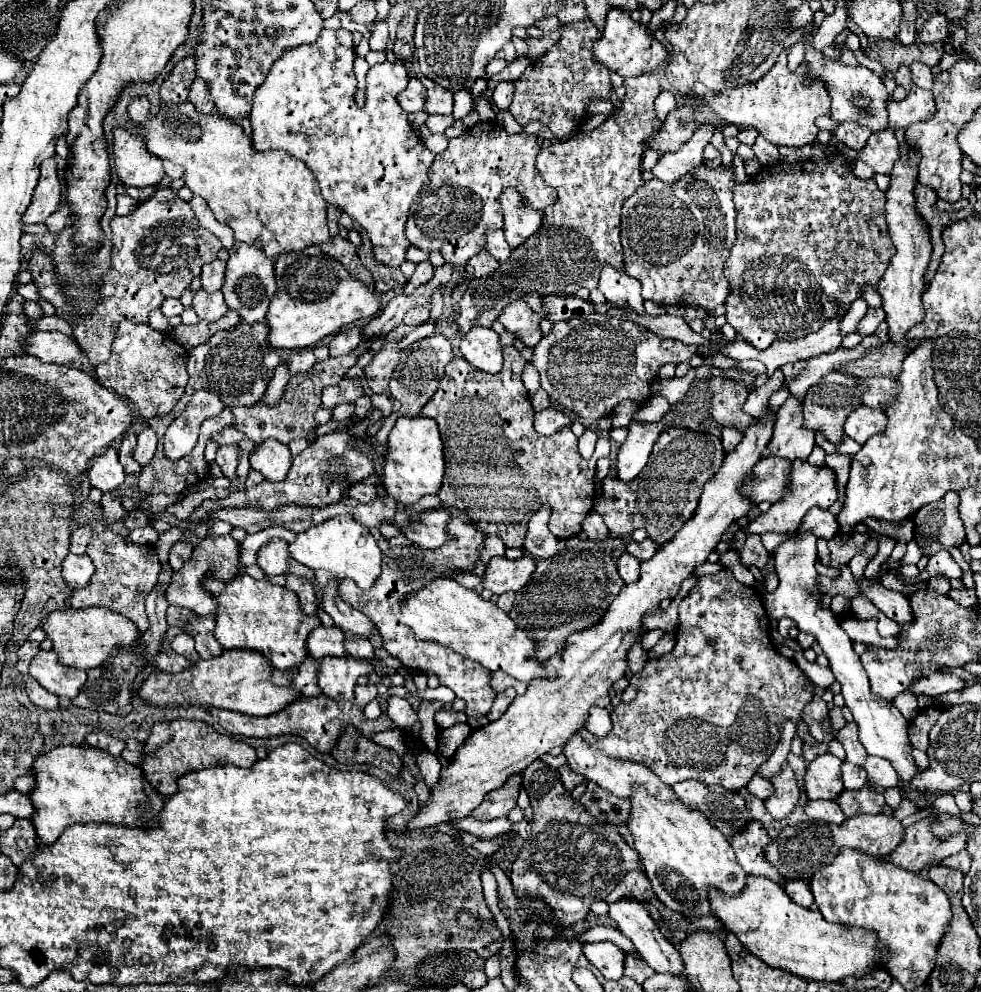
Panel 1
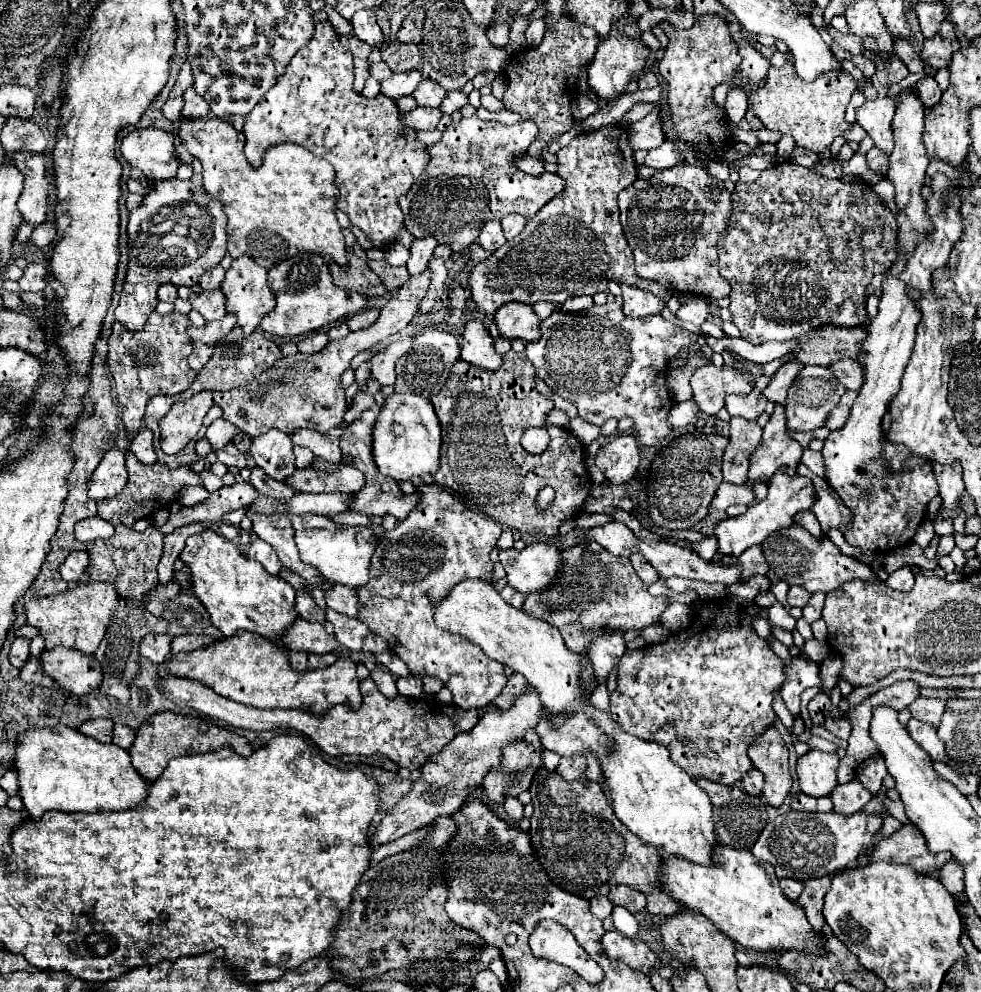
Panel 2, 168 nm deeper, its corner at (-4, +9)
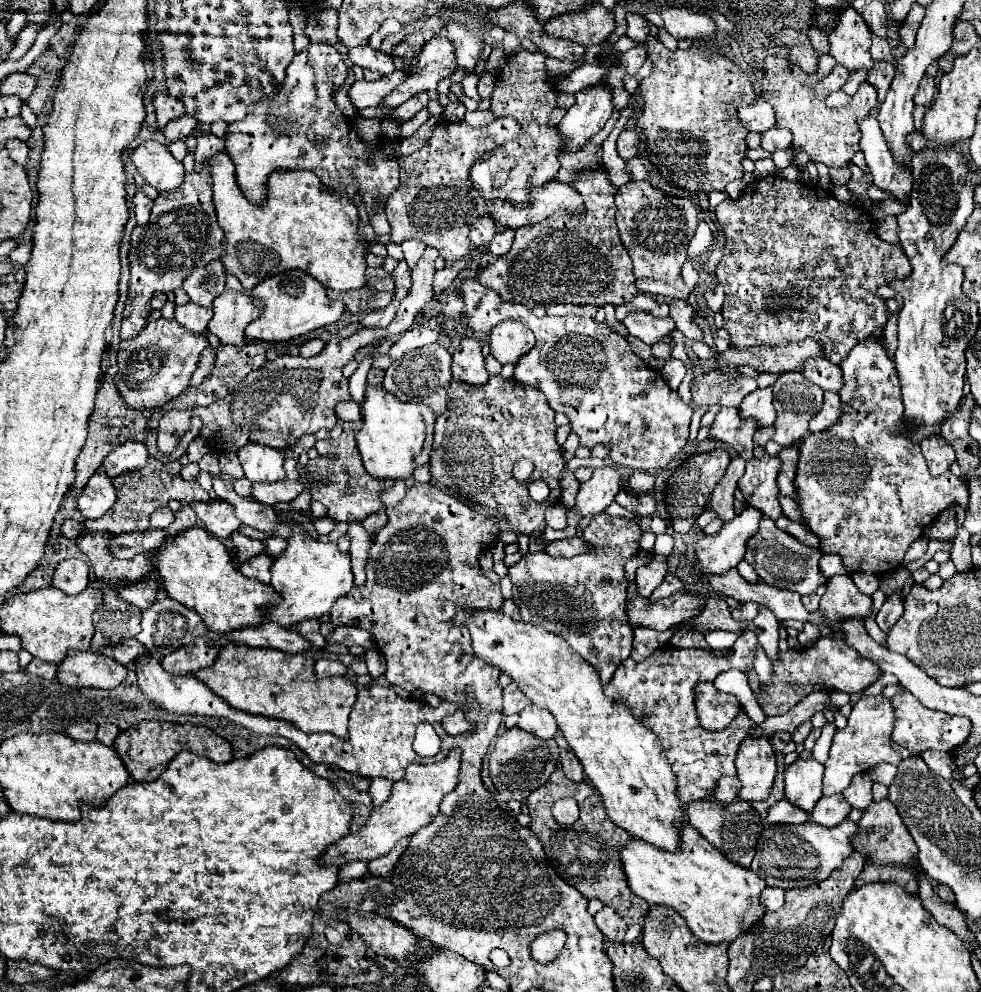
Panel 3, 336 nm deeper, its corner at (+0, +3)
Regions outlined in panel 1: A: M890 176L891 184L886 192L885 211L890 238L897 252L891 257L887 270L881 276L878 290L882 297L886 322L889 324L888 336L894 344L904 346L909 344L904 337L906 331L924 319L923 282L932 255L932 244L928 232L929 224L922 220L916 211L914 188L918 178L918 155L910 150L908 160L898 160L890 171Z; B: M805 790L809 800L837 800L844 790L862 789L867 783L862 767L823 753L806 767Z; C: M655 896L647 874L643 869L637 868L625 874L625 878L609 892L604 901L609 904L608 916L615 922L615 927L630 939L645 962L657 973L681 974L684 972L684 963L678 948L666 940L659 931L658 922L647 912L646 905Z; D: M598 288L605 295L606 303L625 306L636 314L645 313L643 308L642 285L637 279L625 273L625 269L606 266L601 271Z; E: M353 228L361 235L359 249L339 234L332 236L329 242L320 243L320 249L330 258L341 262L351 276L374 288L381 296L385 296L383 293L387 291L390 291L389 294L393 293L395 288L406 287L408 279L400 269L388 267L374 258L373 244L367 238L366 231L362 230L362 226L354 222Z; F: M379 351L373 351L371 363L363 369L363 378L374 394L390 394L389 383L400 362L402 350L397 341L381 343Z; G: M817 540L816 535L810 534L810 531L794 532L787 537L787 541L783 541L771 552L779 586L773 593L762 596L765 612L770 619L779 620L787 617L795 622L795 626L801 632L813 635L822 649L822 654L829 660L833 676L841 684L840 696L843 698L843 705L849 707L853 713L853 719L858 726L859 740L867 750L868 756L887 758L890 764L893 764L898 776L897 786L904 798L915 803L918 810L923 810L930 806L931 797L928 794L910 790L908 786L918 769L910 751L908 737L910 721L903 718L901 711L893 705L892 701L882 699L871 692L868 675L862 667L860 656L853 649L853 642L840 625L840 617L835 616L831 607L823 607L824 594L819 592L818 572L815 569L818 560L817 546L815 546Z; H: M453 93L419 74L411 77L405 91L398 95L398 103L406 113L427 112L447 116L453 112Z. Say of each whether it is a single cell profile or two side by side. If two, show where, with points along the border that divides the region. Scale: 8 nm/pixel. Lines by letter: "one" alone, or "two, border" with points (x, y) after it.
A: one
B: two, border (844, 762), (841, 765), (841, 779), (845, 789)
C: two, border (609, 904), (621, 897), (634, 897), (645, 905)
D: one
E: two, border (358, 249), (360, 261), (371, 274), (374, 287)
F: one
G: one
H: two, border (417, 76), (425, 88), (425, 109)

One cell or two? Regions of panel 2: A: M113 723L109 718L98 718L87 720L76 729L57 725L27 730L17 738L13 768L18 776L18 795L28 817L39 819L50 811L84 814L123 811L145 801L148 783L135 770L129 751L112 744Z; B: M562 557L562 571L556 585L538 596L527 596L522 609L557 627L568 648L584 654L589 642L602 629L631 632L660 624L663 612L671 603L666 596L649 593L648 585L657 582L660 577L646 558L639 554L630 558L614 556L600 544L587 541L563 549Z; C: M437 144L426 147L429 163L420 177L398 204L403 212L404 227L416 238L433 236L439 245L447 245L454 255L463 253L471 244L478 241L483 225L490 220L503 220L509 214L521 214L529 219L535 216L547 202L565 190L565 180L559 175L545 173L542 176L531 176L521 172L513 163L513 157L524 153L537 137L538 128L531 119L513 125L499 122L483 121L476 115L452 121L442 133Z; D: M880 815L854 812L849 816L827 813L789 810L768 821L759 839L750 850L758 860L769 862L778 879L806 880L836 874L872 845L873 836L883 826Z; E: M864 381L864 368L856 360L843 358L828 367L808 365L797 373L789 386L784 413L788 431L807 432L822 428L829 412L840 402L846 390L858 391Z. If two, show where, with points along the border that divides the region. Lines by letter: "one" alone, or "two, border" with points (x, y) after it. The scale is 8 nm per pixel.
A: two, border (75, 729), (101, 742), (111, 743)
B: two, border (628, 558), (634, 571), (647, 585)
C: one
D: one
E: two, border (827, 368), (837, 378), (846, 389)

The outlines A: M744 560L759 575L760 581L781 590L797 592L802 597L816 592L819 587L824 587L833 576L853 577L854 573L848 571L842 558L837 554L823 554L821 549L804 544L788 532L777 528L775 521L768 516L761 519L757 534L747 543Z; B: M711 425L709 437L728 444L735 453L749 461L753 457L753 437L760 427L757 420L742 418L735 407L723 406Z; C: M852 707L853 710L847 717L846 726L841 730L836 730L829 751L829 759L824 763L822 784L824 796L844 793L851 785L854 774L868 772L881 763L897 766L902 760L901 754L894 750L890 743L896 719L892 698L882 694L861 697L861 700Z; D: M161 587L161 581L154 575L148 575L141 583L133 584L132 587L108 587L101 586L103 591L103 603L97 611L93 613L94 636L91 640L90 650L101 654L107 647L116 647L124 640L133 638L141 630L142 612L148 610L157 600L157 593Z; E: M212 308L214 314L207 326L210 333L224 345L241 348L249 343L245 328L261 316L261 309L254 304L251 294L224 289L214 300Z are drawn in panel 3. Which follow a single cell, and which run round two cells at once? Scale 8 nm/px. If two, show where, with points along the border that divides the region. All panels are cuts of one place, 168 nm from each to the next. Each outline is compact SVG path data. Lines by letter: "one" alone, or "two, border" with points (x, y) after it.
A: two, border (823, 554), (818, 559), (818, 567), (828, 578)
B: one
C: one
D: two, border (118, 589), (118, 594), (135, 606), (141, 613)
E: one

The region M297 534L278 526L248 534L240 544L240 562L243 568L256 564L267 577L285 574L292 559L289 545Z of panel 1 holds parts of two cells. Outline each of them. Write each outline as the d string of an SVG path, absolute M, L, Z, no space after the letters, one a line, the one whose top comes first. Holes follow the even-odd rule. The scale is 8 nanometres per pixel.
M268 527L254 534L248 534L240 544L240 562L243 568L255 565L257 562L257 552L261 546L273 538L282 538L293 543L298 533L295 531L285 531L281 527Z
M273 538L261 546L257 552L256 565L262 569L267 577L286 573L286 568L292 559L289 545L285 539Z

